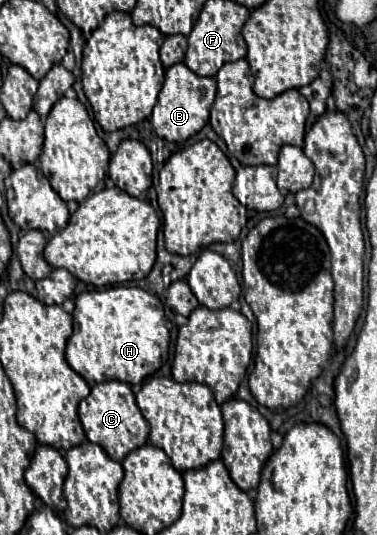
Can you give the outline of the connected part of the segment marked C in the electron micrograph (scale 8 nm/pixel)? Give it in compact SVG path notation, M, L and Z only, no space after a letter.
M107 380L95 384L91 388L91 394L79 402L79 418L87 438L99 444L117 462L121 462L131 450L143 446L149 438L149 424L137 408L131 386L119 380Z

